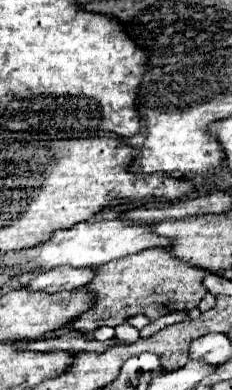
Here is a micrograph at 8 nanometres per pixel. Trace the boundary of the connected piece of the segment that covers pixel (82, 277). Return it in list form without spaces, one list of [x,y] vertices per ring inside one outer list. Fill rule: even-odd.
[[[56,267],[46,273],[36,275],[28,289],[30,291],[46,291],[46,293],[58,293],[58,291],[70,291],[70,289],[80,289],[88,285],[98,267]]]

